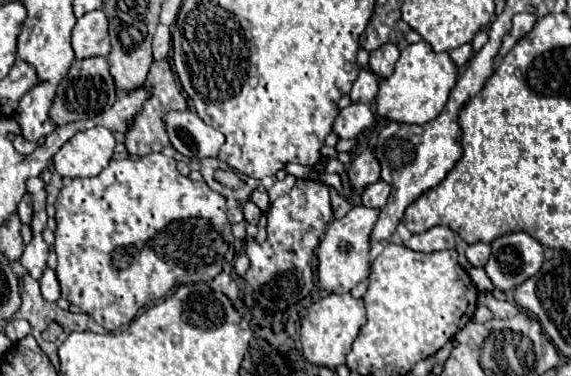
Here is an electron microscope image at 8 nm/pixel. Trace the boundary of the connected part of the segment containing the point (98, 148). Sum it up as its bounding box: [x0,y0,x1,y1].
[54,126,116,178]

